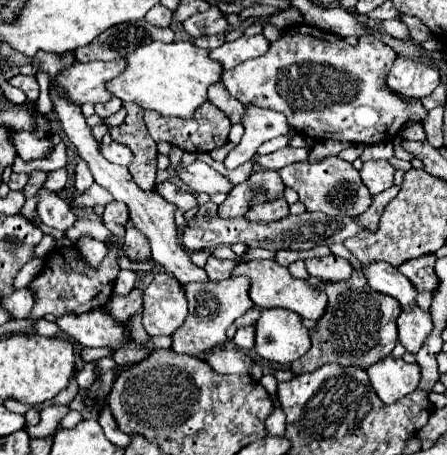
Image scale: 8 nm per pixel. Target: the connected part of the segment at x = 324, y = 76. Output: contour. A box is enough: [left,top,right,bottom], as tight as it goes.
[222,23,426,143]

